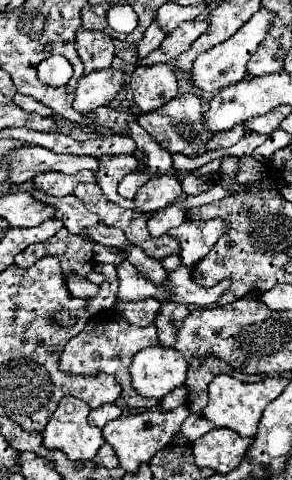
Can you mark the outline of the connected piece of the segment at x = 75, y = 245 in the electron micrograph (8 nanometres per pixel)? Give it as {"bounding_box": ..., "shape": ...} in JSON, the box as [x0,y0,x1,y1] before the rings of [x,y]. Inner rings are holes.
{"bounding_box":[16,228,94,278],"shape":[[[62,228],[54,238],[50,238],[50,242],[26,248],[20,254],[20,258],[16,258],[16,266],[32,266],[36,260],[50,254],[50,256],[60,256],[64,274],[74,272],[80,278],[86,278],[88,272],[94,270],[92,246],[94,242],[90,238],[70,234],[66,228]]]}

